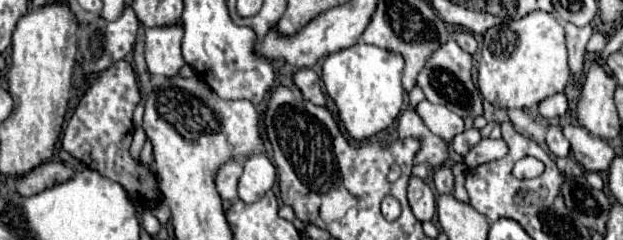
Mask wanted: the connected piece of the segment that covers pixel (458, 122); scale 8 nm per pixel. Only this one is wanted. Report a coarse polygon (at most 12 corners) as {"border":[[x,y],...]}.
{"border":[[429,100],[415,112],[433,134],[451,142],[465,130],[463,120],[441,104]]}

